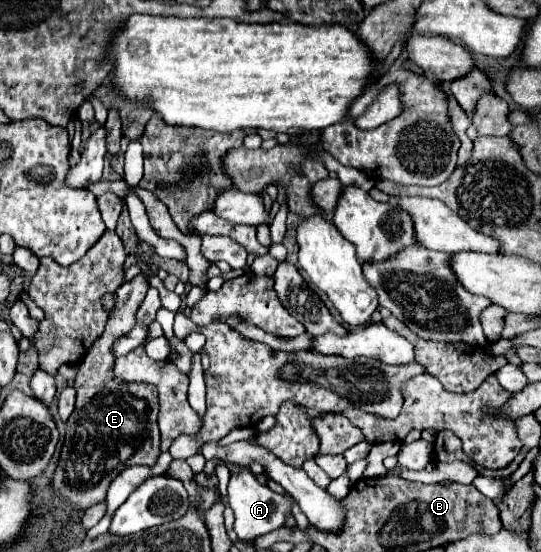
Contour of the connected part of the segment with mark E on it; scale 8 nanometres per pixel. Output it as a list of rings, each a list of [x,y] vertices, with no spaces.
[[[143,275],[121,285],[115,293],[115,309],[111,311],[109,323],[103,337],[95,343],[95,349],[85,357],[75,377],[77,405],[65,427],[65,441],[61,459],[53,475],[55,493],[77,509],[85,511],[99,499],[105,499],[109,483],[127,467],[157,463],[159,449],[159,427],[157,427],[157,387],[151,383],[127,383],[115,377],[111,355],[113,343],[129,333],[135,325],[135,313],[145,299],[149,285]]]

